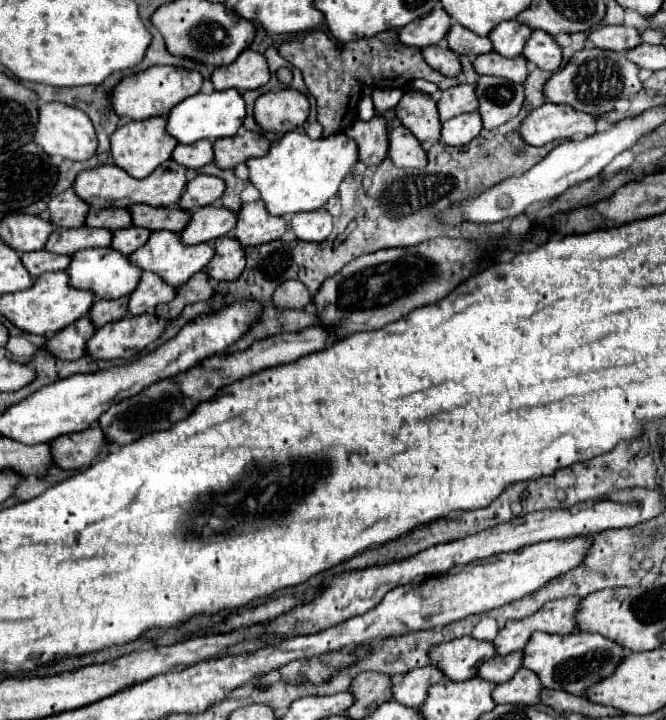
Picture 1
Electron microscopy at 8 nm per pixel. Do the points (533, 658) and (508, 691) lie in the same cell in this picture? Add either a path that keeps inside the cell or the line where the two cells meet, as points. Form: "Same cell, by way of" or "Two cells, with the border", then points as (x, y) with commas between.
Two cells, with the border (522, 668), (526, 668), (530, 671), (533, 671), (538, 676), (538, 679), (540, 680), (540, 683), (542, 684), (543, 688)

